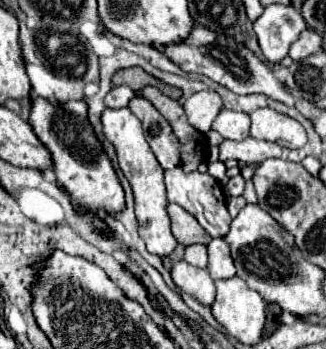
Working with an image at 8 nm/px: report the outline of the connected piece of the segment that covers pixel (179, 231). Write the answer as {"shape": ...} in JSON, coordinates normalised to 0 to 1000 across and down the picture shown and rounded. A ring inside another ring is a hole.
{"shape":[[[518,585],[518,625],[525,625],[525,653],[531,676],[543,682],[549,699],[586,705],[586,699],[641,699],[647,676],[623,659],[623,648],[598,630],[592,613],[567,607],[543,585]]]}

